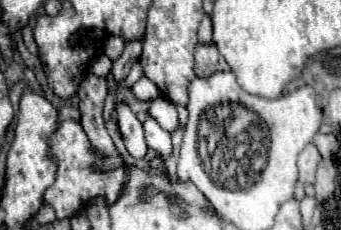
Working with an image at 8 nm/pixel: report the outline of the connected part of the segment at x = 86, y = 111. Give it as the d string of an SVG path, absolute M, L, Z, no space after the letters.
M87 72L79 86L81 126L87 132L91 144L93 144L93 150L101 152L101 160L97 162L97 168L117 168L117 164L123 164L123 158L117 152L113 140L109 138L109 134L103 126L105 98L107 98L105 78L97 78L95 74Z

